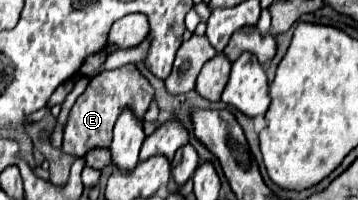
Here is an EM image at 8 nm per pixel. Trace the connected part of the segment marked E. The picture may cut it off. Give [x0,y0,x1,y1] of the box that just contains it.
[63,64,153,158]

